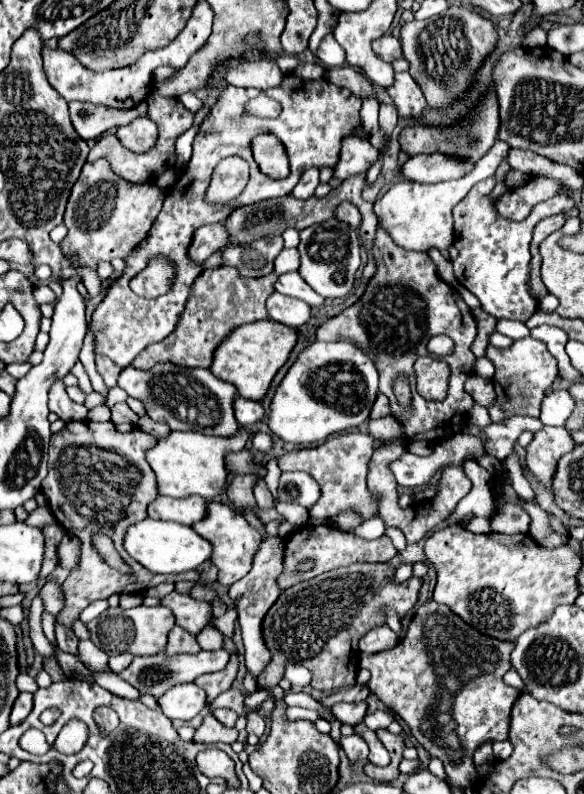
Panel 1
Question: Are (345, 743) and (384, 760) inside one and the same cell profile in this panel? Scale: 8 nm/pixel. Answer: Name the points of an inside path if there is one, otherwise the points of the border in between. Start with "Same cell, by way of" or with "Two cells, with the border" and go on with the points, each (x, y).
Two cells, with the border (353, 735), (361, 736), (366, 741), (366, 744), (369, 748), (369, 754), (367, 755), (367, 757)

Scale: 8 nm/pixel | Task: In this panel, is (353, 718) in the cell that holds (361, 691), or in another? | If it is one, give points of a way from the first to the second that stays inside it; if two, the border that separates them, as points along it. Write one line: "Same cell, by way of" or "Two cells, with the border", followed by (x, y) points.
Two cells, with the border (329, 712), (332, 709), (332, 706), (335, 706), (336, 704), (338, 704), (338, 702), (358, 703), (365, 701)

